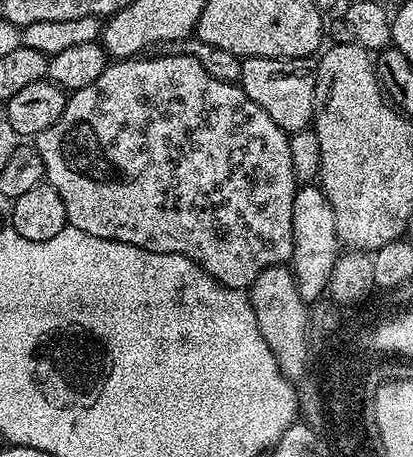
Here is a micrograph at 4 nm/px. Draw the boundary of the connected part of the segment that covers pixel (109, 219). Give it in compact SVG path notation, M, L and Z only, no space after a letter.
M163 54L160 58L136 56L112 61L93 80L93 84L74 91L68 97L61 116L45 132L34 139L35 150L43 161L46 185L52 186L65 204L67 221L89 236L101 236L105 240L124 242L149 252L158 254L180 254L193 260L205 273L213 276L221 284L234 290L243 290L265 272L270 266L290 263L293 252L293 200L297 183L293 176L293 156L289 156L289 135L277 124L273 124L269 112L253 100L234 81L226 82L215 74L210 74L191 54Z

